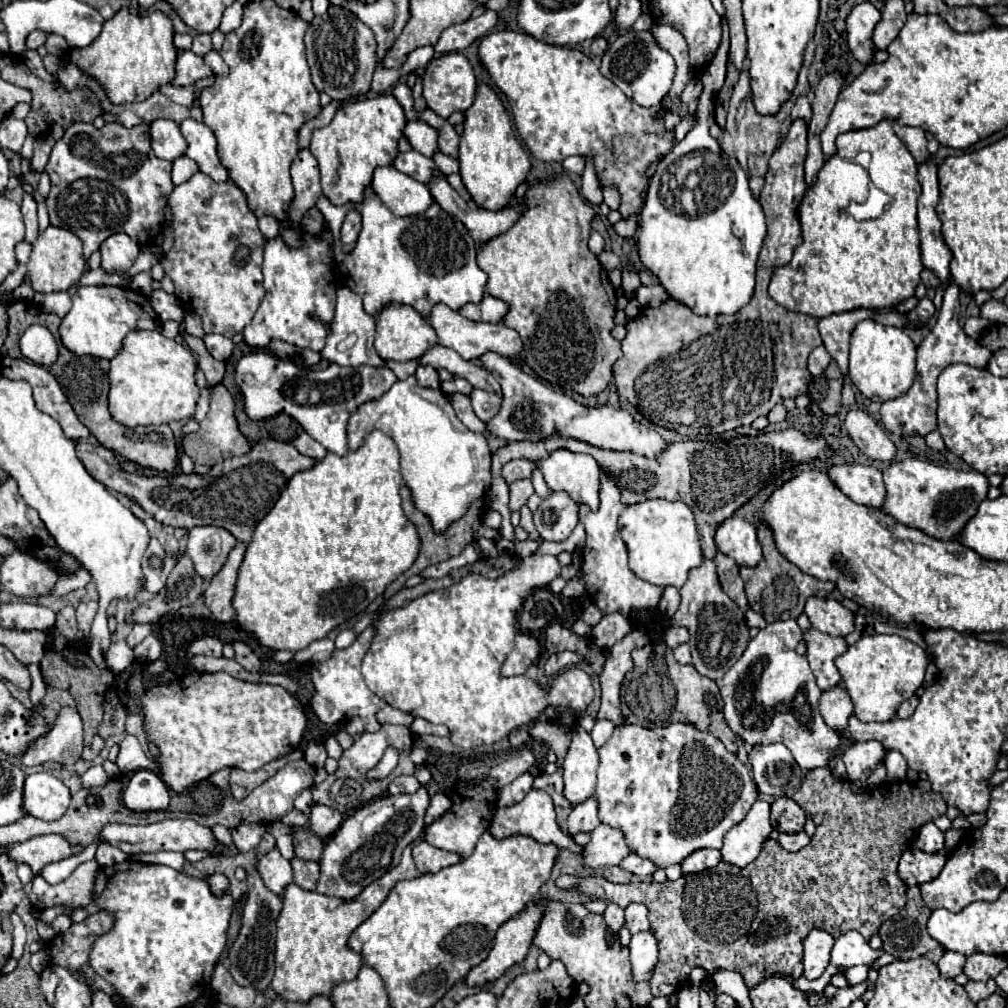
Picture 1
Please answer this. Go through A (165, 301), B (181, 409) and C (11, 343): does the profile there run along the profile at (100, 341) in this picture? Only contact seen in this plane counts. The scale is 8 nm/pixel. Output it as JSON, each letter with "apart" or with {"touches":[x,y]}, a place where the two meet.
{"A":{"touches":[153,308]},"B":{"touches":[128,334]},"C":{"touches":[58,328]}}

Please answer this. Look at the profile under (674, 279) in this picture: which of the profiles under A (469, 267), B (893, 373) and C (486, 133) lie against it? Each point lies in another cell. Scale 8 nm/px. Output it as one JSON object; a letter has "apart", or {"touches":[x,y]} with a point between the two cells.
{"A":"apart","B":"apart","C":"apart"}

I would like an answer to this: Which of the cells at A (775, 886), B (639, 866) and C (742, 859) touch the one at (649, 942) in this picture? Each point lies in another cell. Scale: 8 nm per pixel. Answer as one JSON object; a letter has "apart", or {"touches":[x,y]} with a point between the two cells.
{"A":{"touches":[658,953]},"B":"apart","C":"apart"}

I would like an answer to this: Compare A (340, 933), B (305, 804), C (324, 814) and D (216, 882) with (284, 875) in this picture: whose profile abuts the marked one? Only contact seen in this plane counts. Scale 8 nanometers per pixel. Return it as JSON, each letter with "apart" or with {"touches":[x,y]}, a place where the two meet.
{"A":{"touches":[285,887]},"B":"apart","C":"apart","D":"apart"}

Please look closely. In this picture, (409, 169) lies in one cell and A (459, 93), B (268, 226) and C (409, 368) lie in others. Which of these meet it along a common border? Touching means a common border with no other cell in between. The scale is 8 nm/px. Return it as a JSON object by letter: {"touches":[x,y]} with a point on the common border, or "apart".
{"A":"apart","B":"apart","C":"apart"}

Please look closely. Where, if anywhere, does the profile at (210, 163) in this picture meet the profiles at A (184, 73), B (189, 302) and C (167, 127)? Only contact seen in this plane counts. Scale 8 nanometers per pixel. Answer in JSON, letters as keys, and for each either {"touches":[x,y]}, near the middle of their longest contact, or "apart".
{"A":"apart","B":{"touches":[211,178]},"C":{"touches":[183,139]}}

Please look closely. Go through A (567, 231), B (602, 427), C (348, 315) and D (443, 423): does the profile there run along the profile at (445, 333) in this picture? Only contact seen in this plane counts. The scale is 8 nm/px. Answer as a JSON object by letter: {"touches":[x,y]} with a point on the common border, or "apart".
{"A":{"touches":[519,337]},"B":{"touches":[497,353]},"C":"apart","D":"apart"}

